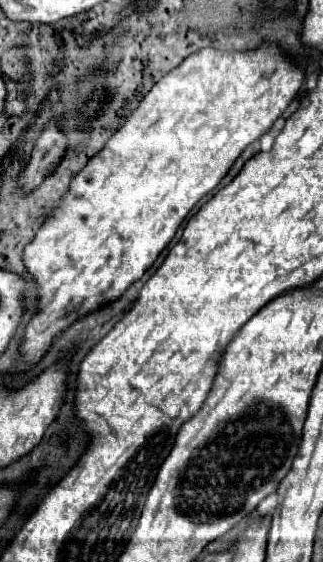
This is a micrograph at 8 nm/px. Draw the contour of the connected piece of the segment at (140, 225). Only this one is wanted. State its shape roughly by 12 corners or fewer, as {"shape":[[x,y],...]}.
{"shape":[[202,48],[24,248],[16,374],[120,300],[304,70]]}

